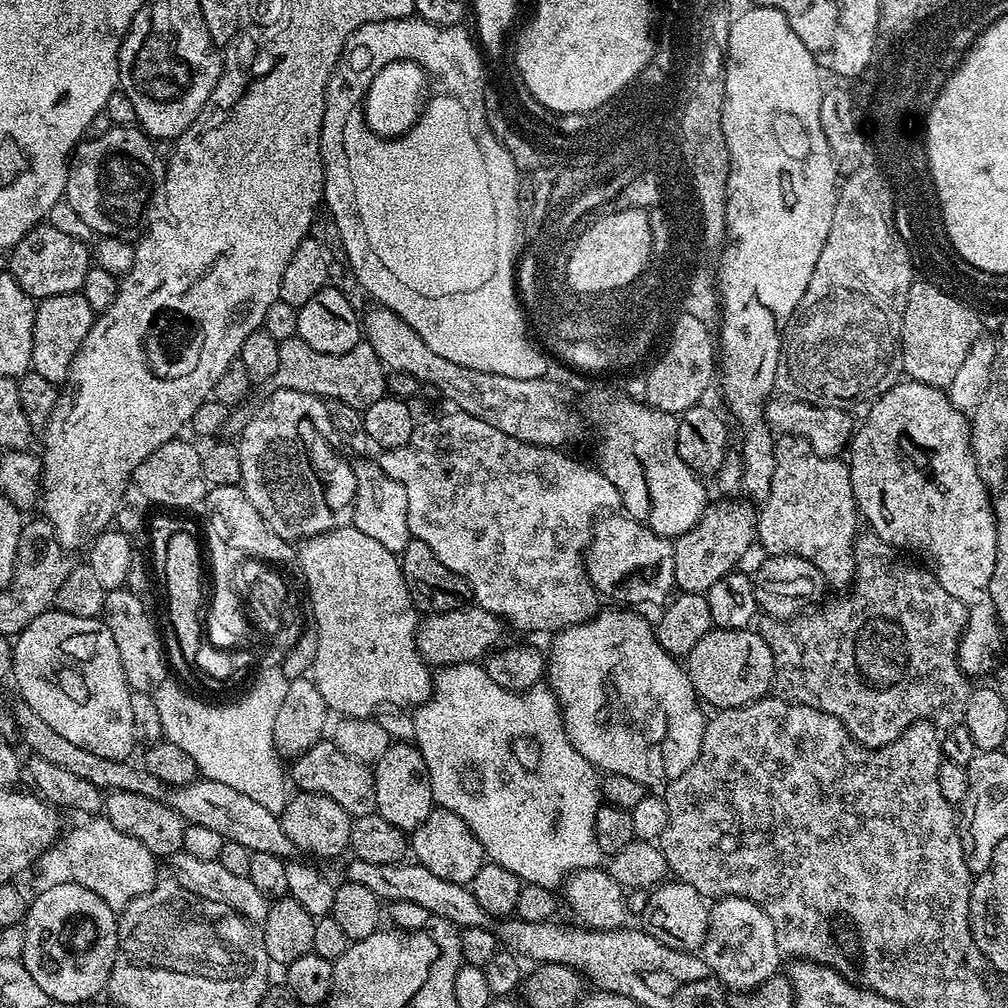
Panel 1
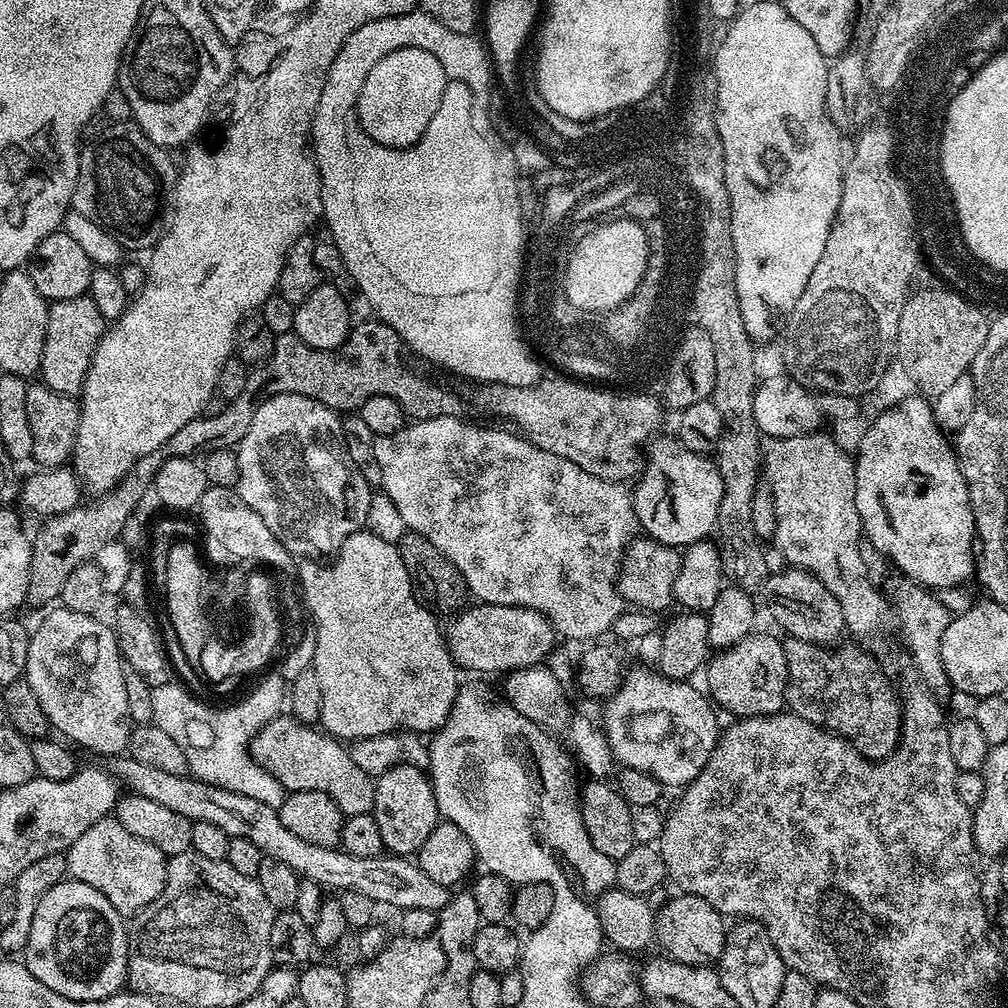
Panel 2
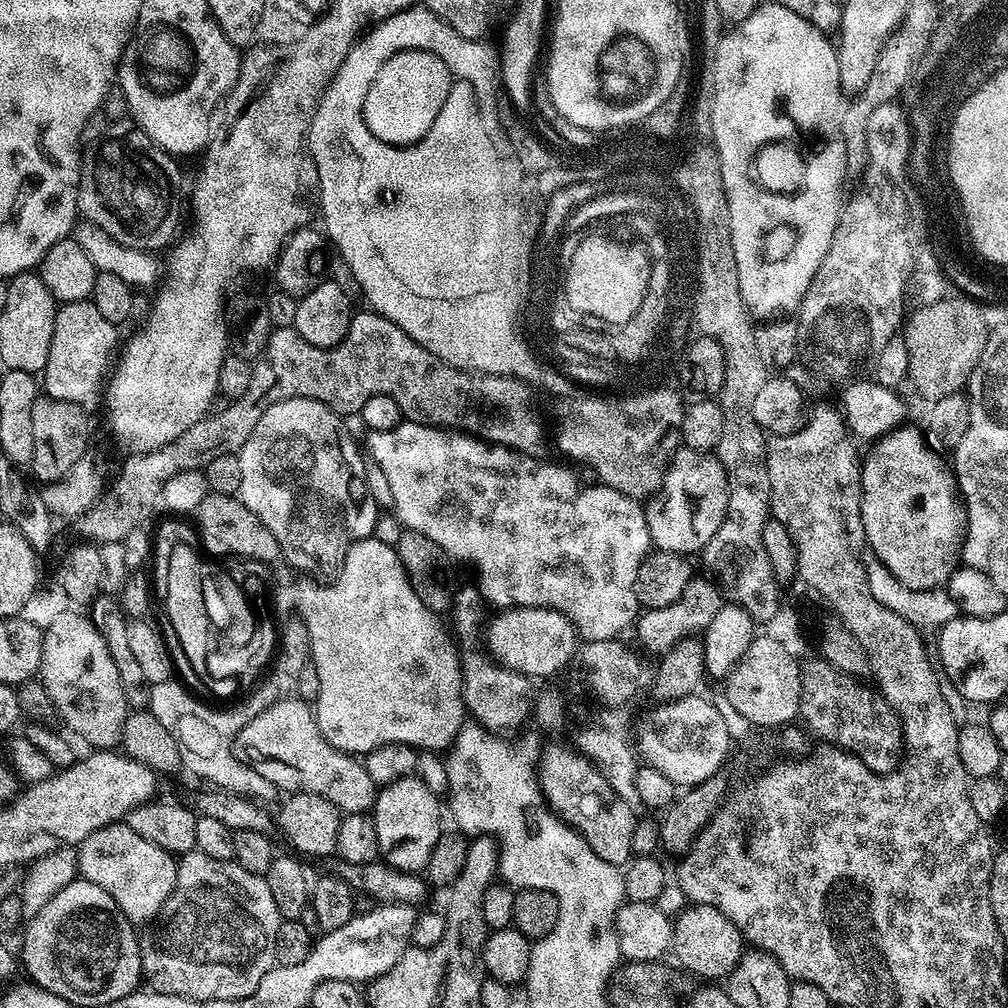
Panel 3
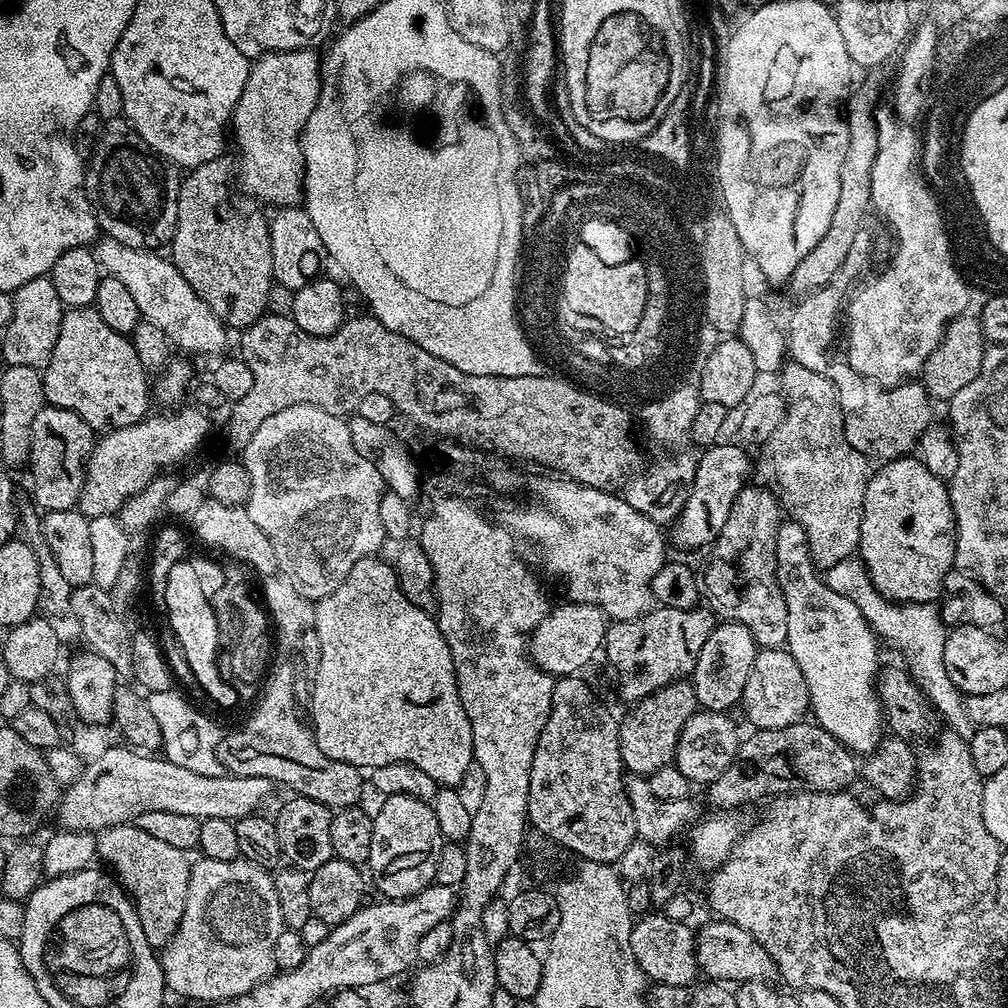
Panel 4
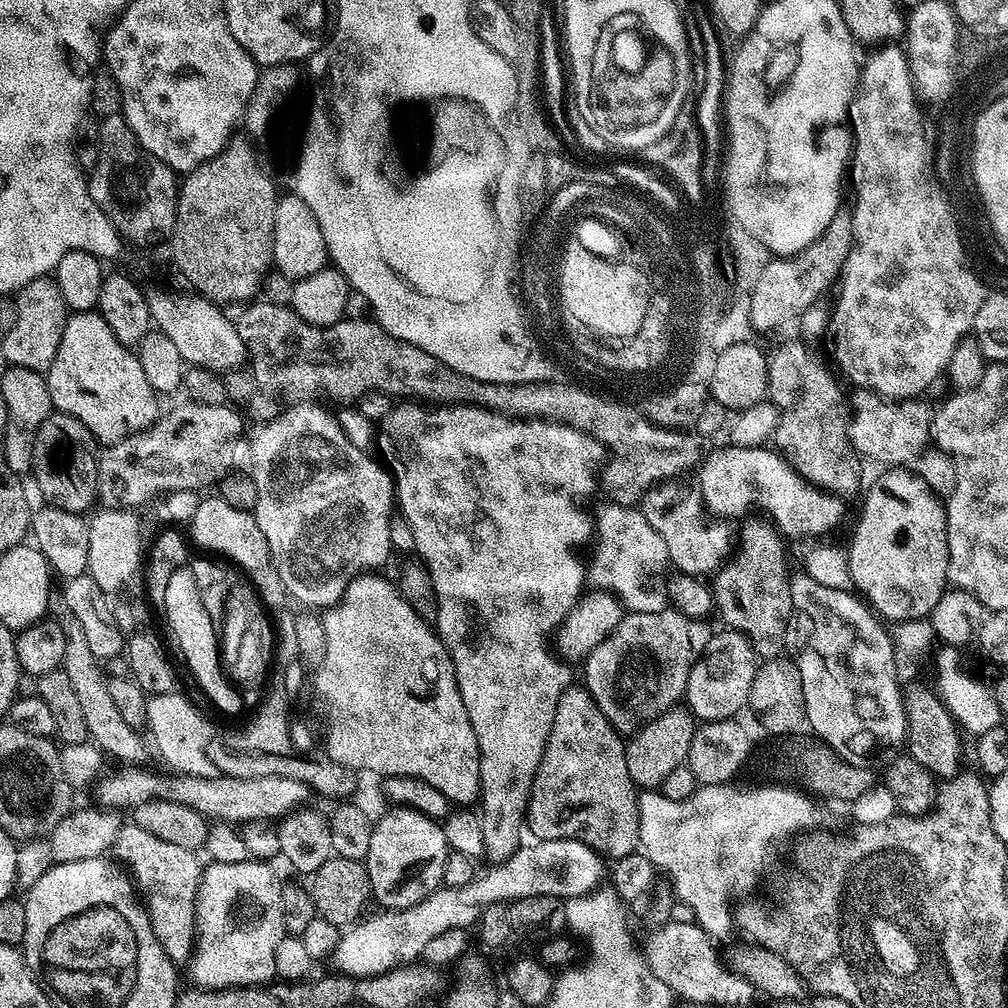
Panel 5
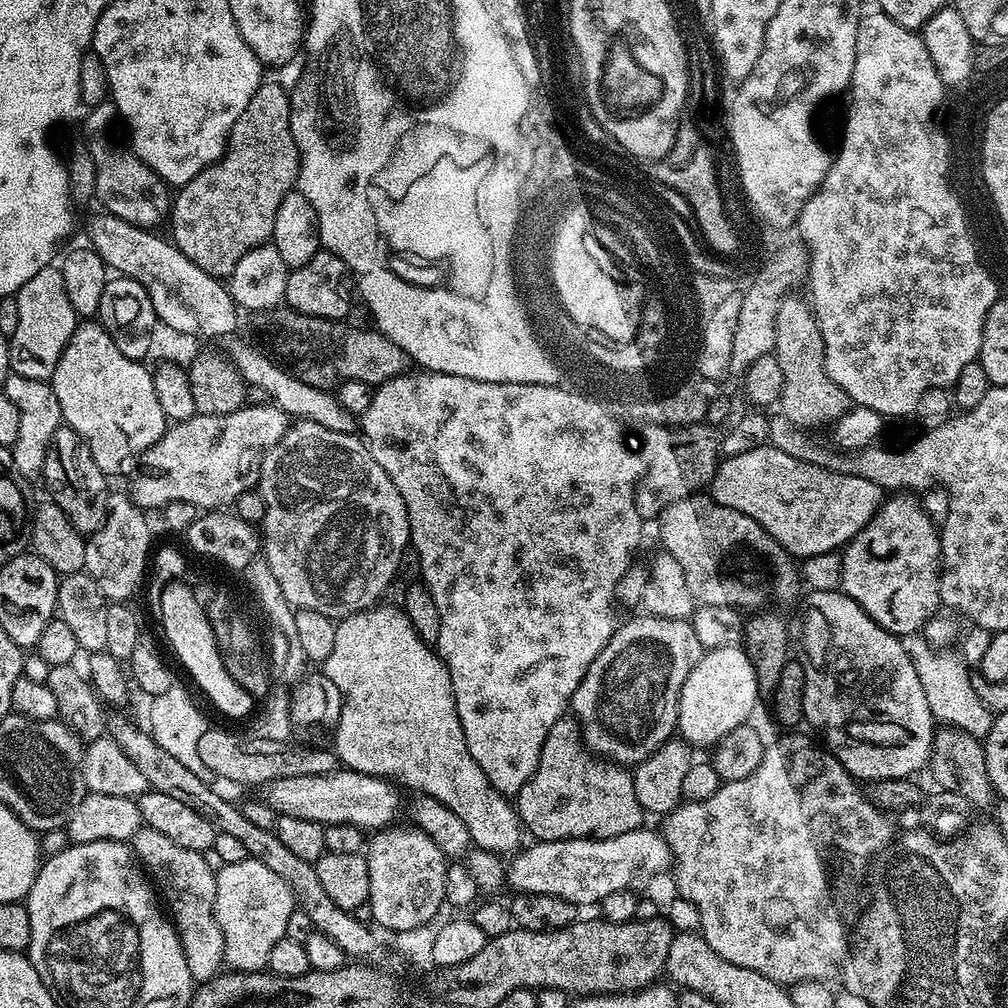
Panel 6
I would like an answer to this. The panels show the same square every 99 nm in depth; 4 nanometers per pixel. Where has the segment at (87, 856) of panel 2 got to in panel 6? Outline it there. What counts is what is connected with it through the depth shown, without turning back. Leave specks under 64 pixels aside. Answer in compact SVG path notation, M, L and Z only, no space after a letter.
M143 826L132 835L130 847L146 869L151 883L162 893L163 903L180 936L193 981L214 979L224 964L224 939L216 921L216 874L206 866L204 853L186 850L186 846L177 846L171 838L158 834L158 830Z

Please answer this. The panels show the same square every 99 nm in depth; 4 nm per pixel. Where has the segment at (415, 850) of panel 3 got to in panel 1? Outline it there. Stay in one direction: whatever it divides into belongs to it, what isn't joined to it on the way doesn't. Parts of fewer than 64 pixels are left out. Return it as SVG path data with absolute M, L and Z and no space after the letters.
M412 742L389 743L386 754L374 766L374 790L376 791L376 810L379 816L386 818L390 826L400 828L401 832L410 834L426 818L430 818L434 801L430 774L426 758L422 758L420 749Z

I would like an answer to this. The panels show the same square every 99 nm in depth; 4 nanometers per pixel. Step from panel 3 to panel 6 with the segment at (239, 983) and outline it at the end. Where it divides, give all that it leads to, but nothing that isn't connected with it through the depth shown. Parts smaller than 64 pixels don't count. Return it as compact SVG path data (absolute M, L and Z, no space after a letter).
M256 859L224 864L216 873L216 921L224 939L224 964L238 972L259 972L267 969L274 942L286 936L286 921L294 907L290 886Z

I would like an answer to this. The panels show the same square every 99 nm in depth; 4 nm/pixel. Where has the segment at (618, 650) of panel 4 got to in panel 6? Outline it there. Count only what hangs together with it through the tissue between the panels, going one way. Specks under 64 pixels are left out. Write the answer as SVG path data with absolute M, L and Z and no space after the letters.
M636 615L640 616L626 621L625 624L623 621L617 627L598 658L590 662L590 670L586 670L578 690L572 695L570 705L575 719L582 725L588 747L605 760L621 766L641 764L650 754L654 754L654 750L658 750L658 746L673 739L677 731L676 719L682 686L690 670L694 670L698 658L702 658L706 651L702 642L698 642L688 620Z

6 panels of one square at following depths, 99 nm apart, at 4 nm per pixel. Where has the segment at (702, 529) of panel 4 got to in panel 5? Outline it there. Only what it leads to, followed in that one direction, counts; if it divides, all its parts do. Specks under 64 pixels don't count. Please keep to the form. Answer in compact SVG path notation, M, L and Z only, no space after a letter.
M768 446L723 447L714 449L709 456L707 453L698 468L698 487L704 499L704 507L711 515L721 518L747 517L752 513L772 516L768 518L781 537L793 536L796 540L803 536L824 538L831 528L839 526L840 519L844 516L844 504L836 497L839 495L806 480L779 451Z

